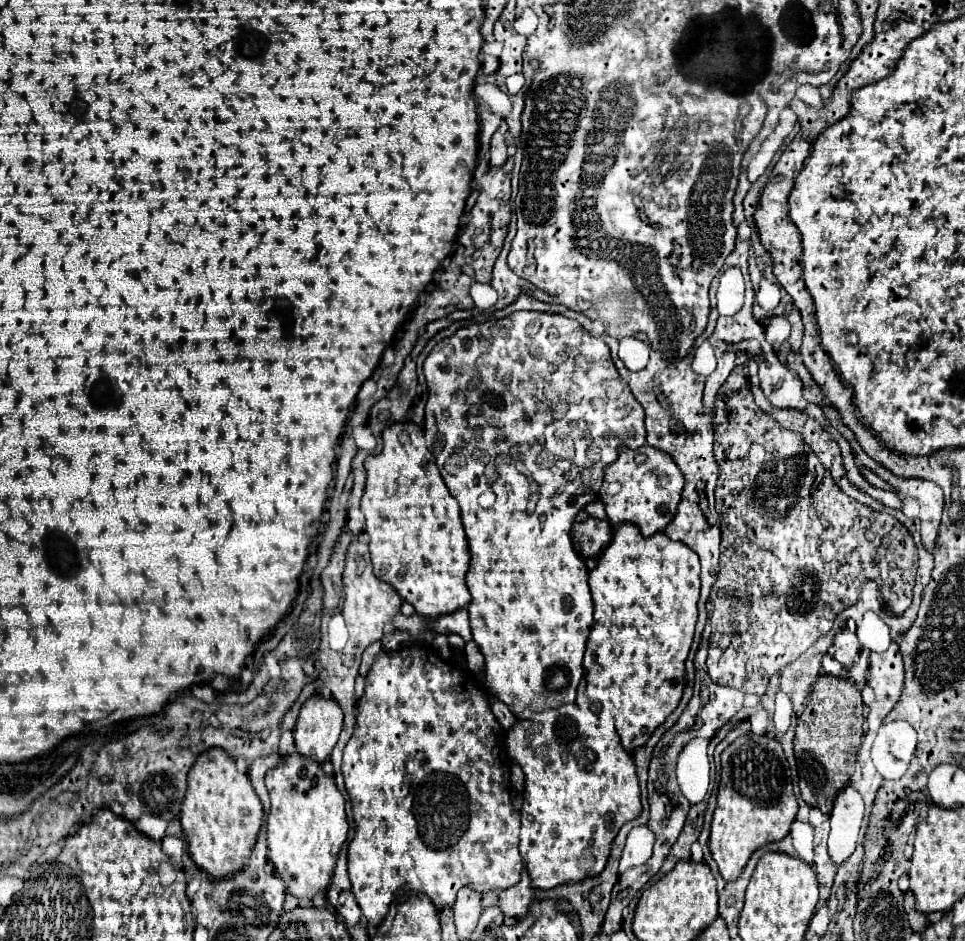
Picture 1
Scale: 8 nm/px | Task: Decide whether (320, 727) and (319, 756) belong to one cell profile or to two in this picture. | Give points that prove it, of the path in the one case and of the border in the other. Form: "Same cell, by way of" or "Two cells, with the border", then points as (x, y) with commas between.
Same cell, by way of (320, 742)

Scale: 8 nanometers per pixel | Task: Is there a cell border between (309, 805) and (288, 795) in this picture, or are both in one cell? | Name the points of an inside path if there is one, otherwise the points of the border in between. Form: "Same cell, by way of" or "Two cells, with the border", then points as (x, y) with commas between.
Same cell, by way of (298, 799)

